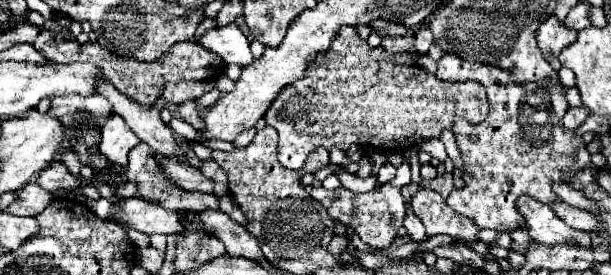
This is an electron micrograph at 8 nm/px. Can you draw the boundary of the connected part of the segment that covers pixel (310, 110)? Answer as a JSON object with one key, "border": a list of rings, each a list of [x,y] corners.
{"border":[[[342,27],[334,37],[332,47],[324,53],[318,53],[312,65],[308,65],[304,79],[284,87],[276,101],[272,101],[264,119],[280,135],[278,159],[286,169],[300,169],[306,161],[306,155],[316,147],[338,147],[342,151],[348,151],[352,145],[358,145],[362,149],[380,153],[400,153],[420,141],[440,137],[442,129],[452,127],[454,115],[465,117],[474,125],[486,119],[488,101],[486,91],[479,83],[444,83],[418,65],[398,65],[392,59],[372,61],[372,53],[368,53],[368,49],[374,47],[368,47],[368,43],[360,39],[356,27]]]}

